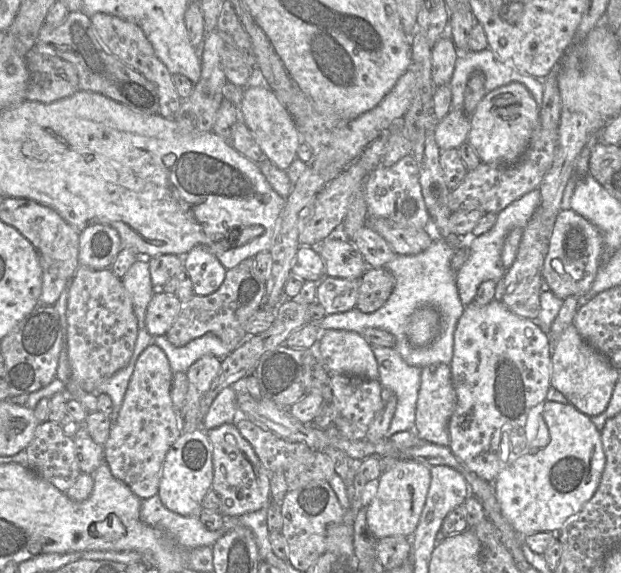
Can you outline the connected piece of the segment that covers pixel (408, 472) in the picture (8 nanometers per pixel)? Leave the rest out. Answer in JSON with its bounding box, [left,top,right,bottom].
[366,460,431,539]

